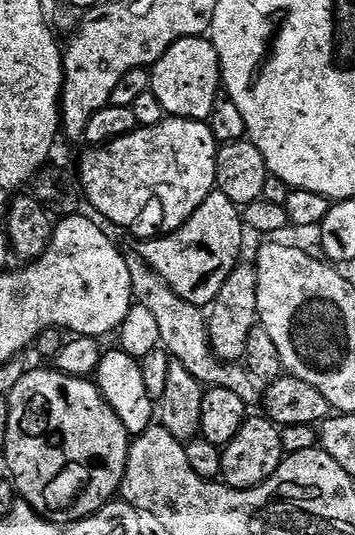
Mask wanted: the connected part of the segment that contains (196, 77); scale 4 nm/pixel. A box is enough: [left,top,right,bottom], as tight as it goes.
[149,37,223,122]

